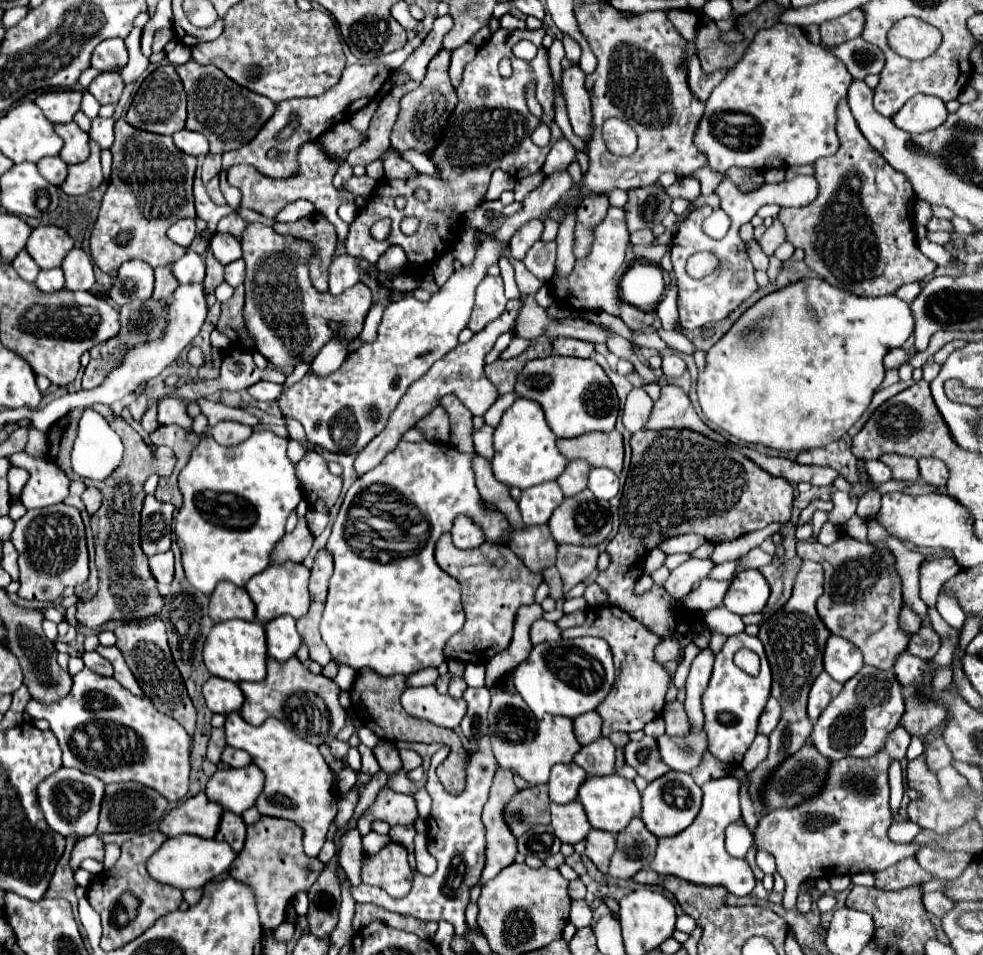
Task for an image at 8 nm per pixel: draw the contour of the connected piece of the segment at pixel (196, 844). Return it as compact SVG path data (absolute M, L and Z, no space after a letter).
M176 835L160 845L160 849L148 859L146 867L152 879L178 887L180 891L186 891L186 889L200 889L208 881L228 871L234 857L236 853L228 843L220 843L214 839L200 839L198 835Z

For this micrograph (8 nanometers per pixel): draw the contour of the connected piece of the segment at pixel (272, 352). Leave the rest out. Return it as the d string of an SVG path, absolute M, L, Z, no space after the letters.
M250 223L242 237L244 263L246 263L246 305L244 305L244 325L254 341L254 349L262 353L274 367L294 369L300 363L312 363L318 351L334 337L340 337L344 345L354 341L362 327L366 313L372 305L372 291L364 283L356 283L352 289L346 289L340 297L332 293L320 293L312 287L308 279L308 261L304 259L304 241L294 237L282 237L272 231L272 227Z

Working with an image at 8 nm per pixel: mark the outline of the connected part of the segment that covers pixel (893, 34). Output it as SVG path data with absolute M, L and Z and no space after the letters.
M904 17L890 29L888 43L898 55L908 59L924 59L940 47L942 33L918 17Z

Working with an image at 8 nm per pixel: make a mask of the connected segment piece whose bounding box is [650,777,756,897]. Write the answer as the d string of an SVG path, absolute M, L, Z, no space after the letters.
M722 777L702 785L704 799L700 817L696 817L696 821L684 833L680 833L680 837L666 837L658 841L658 851L650 869L660 875L676 875L688 879L696 885L722 885L738 897L748 895L756 883L752 869L744 859L734 859L724 849L726 827L742 817L738 803L738 789L740 783L734 777Z

